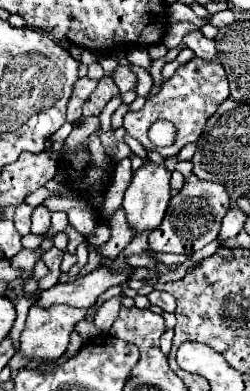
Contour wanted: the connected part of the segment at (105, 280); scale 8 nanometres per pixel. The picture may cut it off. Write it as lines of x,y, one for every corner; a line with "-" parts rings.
96,268
84,278
68,284
56,284
48,290
42,290
36,298
36,306
56,306
56,304
66,304
66,306
76,306
76,308
90,308
96,304
98,296
106,292
110,286
116,286
120,282
126,282
132,276
132,270
126,268
118,274
112,274
108,268

